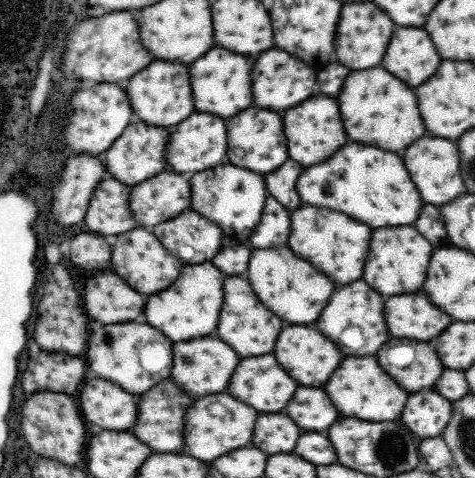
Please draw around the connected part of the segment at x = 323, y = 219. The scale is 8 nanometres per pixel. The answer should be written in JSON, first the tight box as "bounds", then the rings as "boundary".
{"bounds":[285,205,370,284],"boundary":[[[304,205],[290,211],[290,234],[285,244],[298,258],[306,260],[318,271],[326,272],[334,282],[348,284],[362,278],[370,234],[370,226],[348,218],[342,212]]]}

